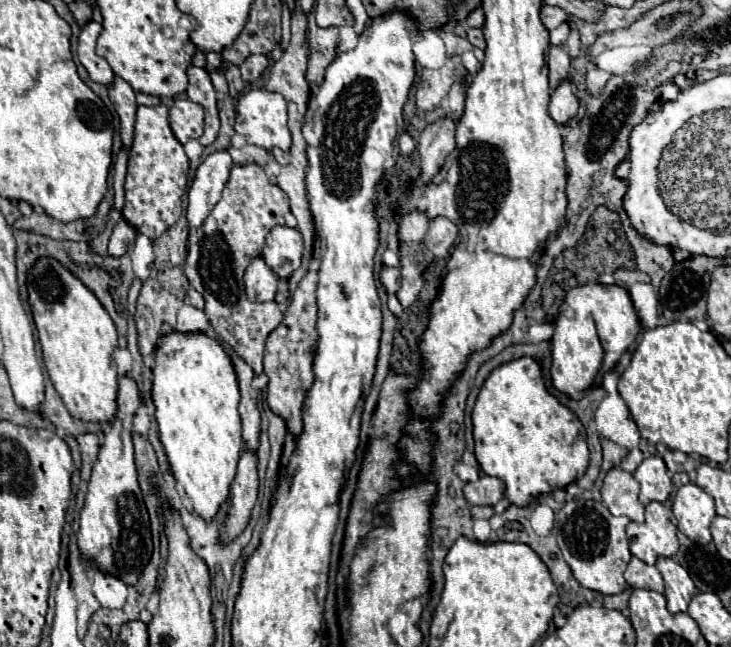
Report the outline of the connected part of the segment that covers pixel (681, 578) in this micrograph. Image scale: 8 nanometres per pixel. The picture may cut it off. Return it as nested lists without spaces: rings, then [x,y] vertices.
[[[660,558],[656,562],[656,568],[660,570],[664,582],[666,582],[666,600],[670,612],[686,612],[690,600],[698,592],[690,574],[672,558]]]

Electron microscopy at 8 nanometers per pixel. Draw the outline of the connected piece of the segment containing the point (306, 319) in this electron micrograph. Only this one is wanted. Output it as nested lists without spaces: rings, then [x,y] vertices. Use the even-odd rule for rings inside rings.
[[[306,272],[302,282],[298,284],[292,302],[284,314],[280,326],[266,338],[266,352],[264,352],[264,372],[268,374],[268,404],[270,408],[286,420],[288,430],[298,436],[302,430],[302,402],[308,388],[314,382],[312,374],[312,360],[316,350],[316,284],[318,272]]]

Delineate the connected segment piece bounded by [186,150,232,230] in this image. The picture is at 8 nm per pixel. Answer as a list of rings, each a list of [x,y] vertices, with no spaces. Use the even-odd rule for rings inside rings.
[[[226,150],[212,152],[196,170],[196,178],[190,186],[188,198],[188,210],[186,218],[190,224],[190,230],[196,230],[204,224],[204,218],[212,212],[212,206],[220,200],[222,188],[228,182],[228,172],[232,166],[232,158]]]

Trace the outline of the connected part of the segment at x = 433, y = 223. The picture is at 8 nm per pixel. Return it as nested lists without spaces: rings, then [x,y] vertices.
[[[438,216],[438,218],[430,220],[428,234],[422,244],[434,254],[434,258],[444,258],[452,250],[456,238],[458,238],[456,224],[452,224],[444,216]]]

